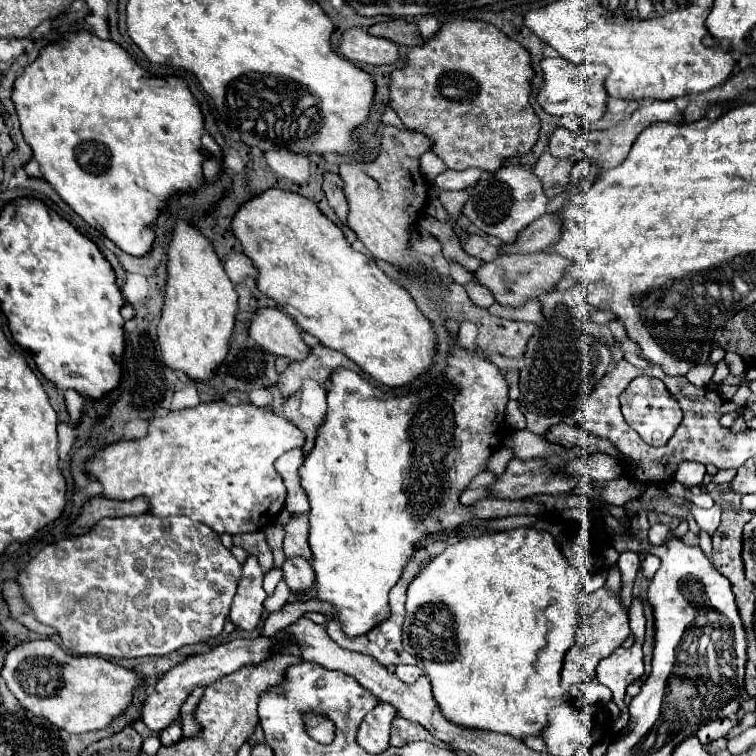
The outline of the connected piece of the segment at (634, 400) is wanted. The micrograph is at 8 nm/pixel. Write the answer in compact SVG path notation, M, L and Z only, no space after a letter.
M651 376L635 378L619 400L627 424L651 446L665 446L683 418L681 406L677 404L677 400L673 400L671 392L665 388L665 384L659 378L651 378Z

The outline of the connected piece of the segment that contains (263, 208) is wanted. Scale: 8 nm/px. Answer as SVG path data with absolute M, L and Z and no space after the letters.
M277 188L265 190L241 204L231 228L243 246L243 254L257 268L257 288L283 306L299 328L315 336L321 344L343 352L377 382L393 388L413 382L431 366L437 338L429 320L419 312L409 292L385 276L373 258L349 246L341 228L335 226L313 200Z

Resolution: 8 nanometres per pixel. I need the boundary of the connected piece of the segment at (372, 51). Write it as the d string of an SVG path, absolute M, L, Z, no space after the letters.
M349 28L341 34L337 52L351 62L391 64L397 60L397 46L385 38L375 38L363 28Z

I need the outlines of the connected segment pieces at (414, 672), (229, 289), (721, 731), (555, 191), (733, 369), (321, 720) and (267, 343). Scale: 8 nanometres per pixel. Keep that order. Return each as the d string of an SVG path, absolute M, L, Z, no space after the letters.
M397 666L397 672L395 674L397 674L397 678L401 682L413 684L419 678L419 674L423 674L423 670L419 666Z
M177 220L173 226L171 242L167 248L167 280L165 280L165 300L163 314L157 326L161 356L167 366L173 370L183 370L187 376L197 380L207 380L213 376L215 368L227 356L227 344L231 338L231 330L235 324L237 312L237 292L233 282L225 274L219 256L215 254L213 244L187 220Z
M717 718L717 720L713 720L713 722L699 728L699 740L703 744L709 744L709 742L713 742L717 738L723 738L737 724L739 724L739 720L735 720L735 718L733 720L731 718Z
M543 152L533 168L533 172L537 172L537 176L543 180L543 188L545 188L545 196L547 198L555 198L559 194L565 192L567 184L569 184L569 174L575 162L561 160L551 156L549 152Z
M727 352L727 354L725 354L725 362L727 362L727 366L729 366L729 374L733 374L733 376L741 376L741 374L745 374L745 370L747 370L745 362L743 362L737 354L733 354L733 352Z
M307 712L305 714L305 730L309 732L309 736L317 742L323 744L331 744L335 738L335 728L333 722L327 716L321 716L317 712Z
M257 308L249 324L249 336L275 356L303 360L309 354L297 324L279 308Z

